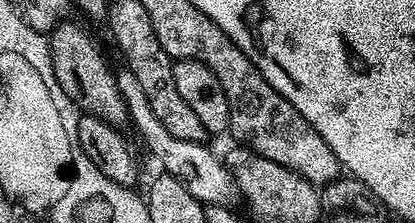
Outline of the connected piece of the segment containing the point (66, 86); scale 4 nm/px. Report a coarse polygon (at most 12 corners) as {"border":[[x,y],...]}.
{"border":[[73,19],[47,40],[82,114],[124,126],[129,108],[92,35]]}

